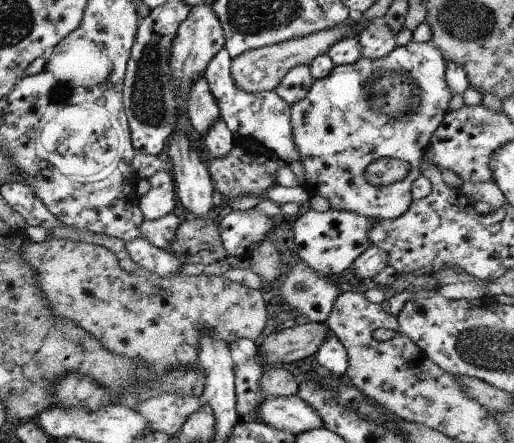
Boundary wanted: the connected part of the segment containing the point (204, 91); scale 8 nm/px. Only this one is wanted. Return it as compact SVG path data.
M203 75L192 84L191 90L187 95L187 114L193 129L202 136L208 133L208 130L210 130L214 124L222 121L218 104L211 94L208 82Z

